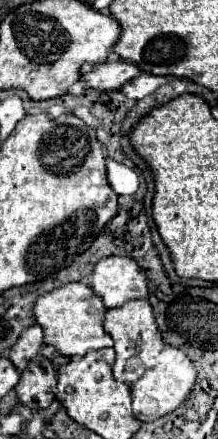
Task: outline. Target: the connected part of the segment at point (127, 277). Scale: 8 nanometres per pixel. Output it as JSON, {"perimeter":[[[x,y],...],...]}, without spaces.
{"perimeter":[[[109,256],[109,258],[101,258],[99,262],[95,262],[89,286],[103,300],[105,308],[123,306],[127,300],[135,300],[135,298],[147,298],[145,272],[139,270],[137,262],[127,256]]]}

